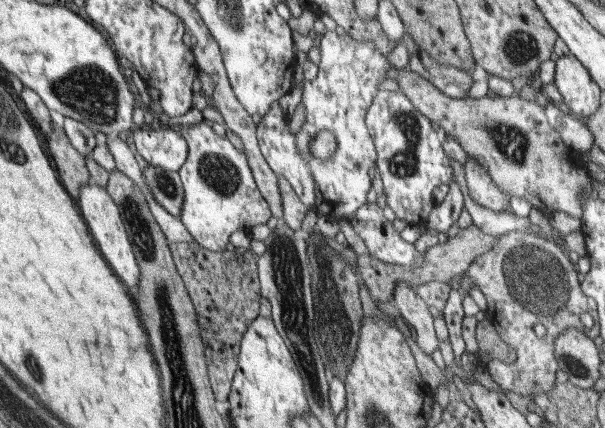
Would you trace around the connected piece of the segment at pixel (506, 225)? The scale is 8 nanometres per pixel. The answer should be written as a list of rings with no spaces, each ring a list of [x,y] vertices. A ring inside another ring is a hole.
[[[453,161],[453,172],[463,194],[464,208],[471,215],[472,224],[475,227],[479,228],[484,234],[495,237],[507,232],[523,231],[525,233],[528,231],[531,224],[529,218],[520,218],[513,212],[495,212],[489,210],[489,208],[483,208],[469,196],[464,166],[461,167],[458,162]]]

